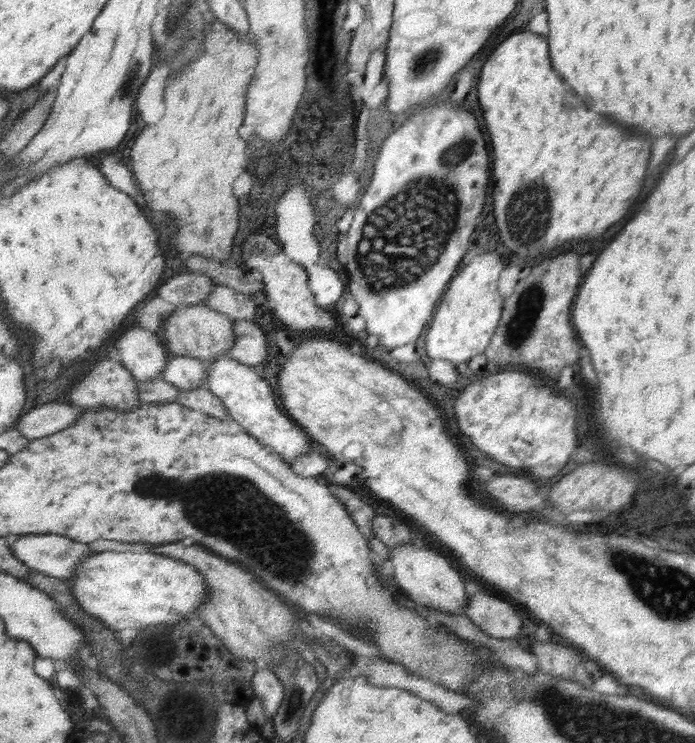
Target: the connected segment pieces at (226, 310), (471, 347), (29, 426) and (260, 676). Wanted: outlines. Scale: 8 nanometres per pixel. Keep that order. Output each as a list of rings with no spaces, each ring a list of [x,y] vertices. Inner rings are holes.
[[[217,283],[212,288],[212,294],[208,296],[205,304],[233,320],[255,322],[256,305],[254,305],[251,295],[238,292],[230,286]]]
[[[486,252],[475,255],[452,277],[436,306],[426,334],[426,352],[432,360],[442,358],[458,366],[460,362],[468,362],[476,354],[485,352],[502,316],[505,299],[498,291],[498,278],[502,270],[502,258],[496,252]]]
[[[56,402],[44,404],[26,411],[16,429],[29,440],[42,439],[72,426],[83,410],[77,405]]]
[[[260,669],[252,676],[252,688],[255,698],[262,702],[264,714],[273,718],[284,700],[284,685],[271,669]]]

